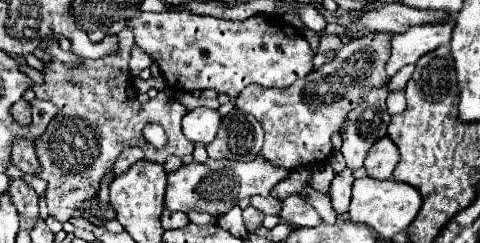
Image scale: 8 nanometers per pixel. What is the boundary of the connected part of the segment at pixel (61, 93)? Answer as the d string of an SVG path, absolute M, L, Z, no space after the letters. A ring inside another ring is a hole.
M125 26L119 34L119 50L99 58L99 60L81 60L73 52L63 52L59 42L47 46L49 60L45 62L43 84L33 84L33 90L39 100L53 102L57 108L57 116L49 122L47 130L35 140L35 152L39 158L37 178L47 182L45 200L49 206L49 214L67 222L71 212L89 200L93 200L101 188L101 180L105 174L113 170L113 162L127 146L141 146L145 150L145 158L163 164L167 156L183 158L193 152L193 142L189 142L181 132L181 118L185 116L185 106L167 96L167 92L159 92L147 104L137 100L133 88L133 76L129 74L129 58L133 48L133 30ZM149 122L157 122L165 128L169 142L165 148L153 148L141 134L143 126Z

